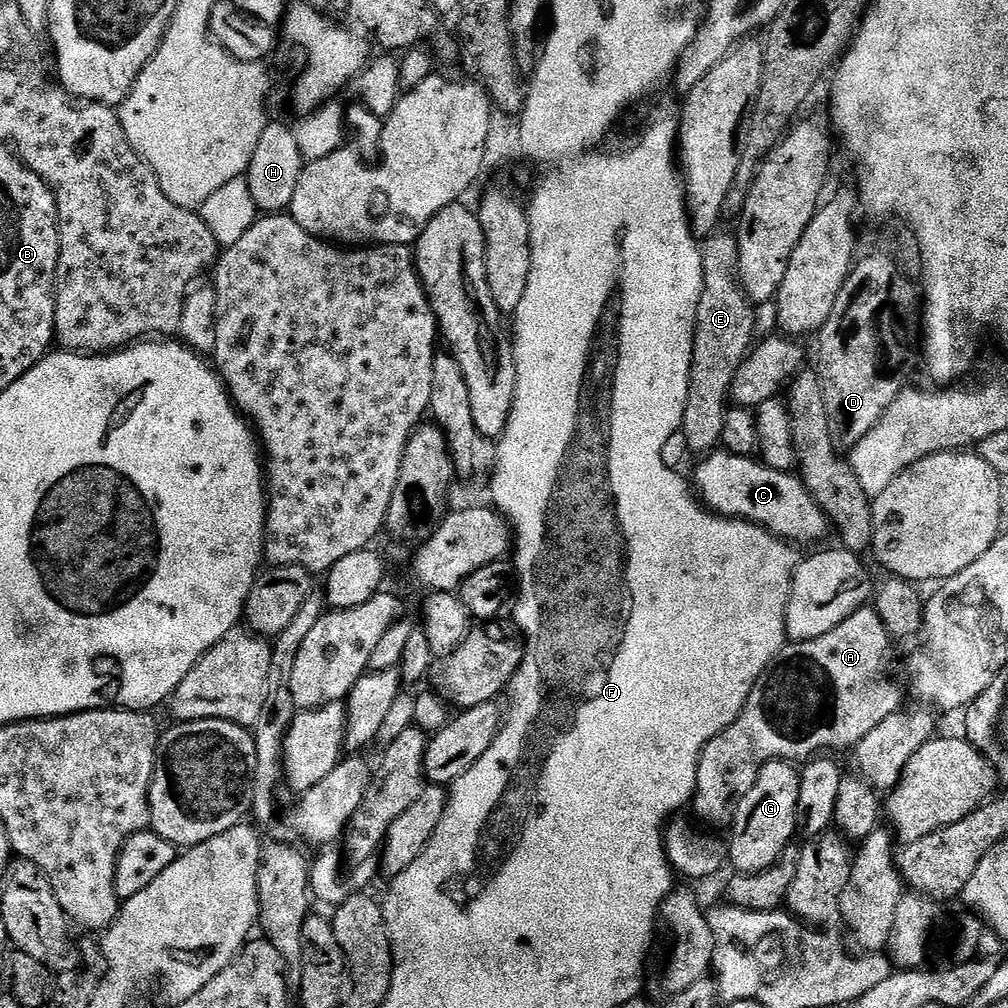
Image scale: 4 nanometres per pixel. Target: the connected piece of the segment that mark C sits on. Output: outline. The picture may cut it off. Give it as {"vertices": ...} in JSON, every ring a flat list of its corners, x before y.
{"vertices":[[723,450,713,451,701,460,704,461,696,468,694,488,707,511,747,521,793,546,812,544,830,532,824,511,795,475,779,472,746,456,732,456]]}

